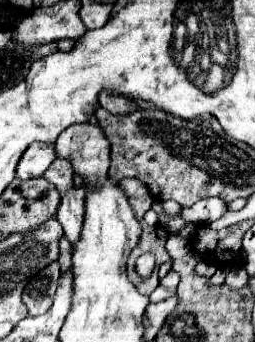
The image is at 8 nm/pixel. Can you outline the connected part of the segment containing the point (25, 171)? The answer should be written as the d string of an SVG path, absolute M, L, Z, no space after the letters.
M31 143L17 165L19 179L41 177L45 169L55 161L55 147L51 143Z

